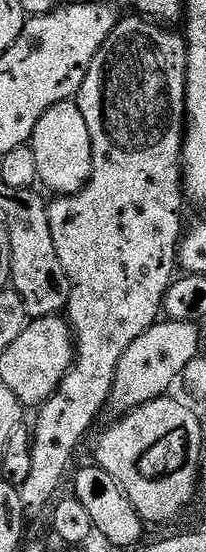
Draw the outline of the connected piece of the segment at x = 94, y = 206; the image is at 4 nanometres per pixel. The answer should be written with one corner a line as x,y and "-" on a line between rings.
141,16
123,17
117,28
108,36
108,40
96,52
96,60
92,60
92,68
88,68
88,76
84,76
84,84
78,90
76,101
80,112
88,123
88,136
92,136
92,176
88,184
78,194
64,194
55,197
49,203
50,211
48,220
52,228
52,244
56,244
56,256
60,256
60,264
64,264
64,272
68,272
70,281
70,299
65,308
68,315
71,330
74,331
76,353
74,365
64,376
64,380
58,386
58,391
51,396
37,411
38,419
34,422
34,447
30,450
30,467
26,470
26,479
22,486
17,487
22,505
22,513
27,519
38,518
42,513
49,511
59,497
58,489
62,481
71,473
70,465
74,462
74,453
78,445
86,438
86,433
94,426
94,421
106,410
106,401
112,392
112,384
116,380
116,368
120,368
120,360
128,347
132,345
136,336
144,336
148,328
159,321
163,313
162,302
170,283
176,277
178,265
178,248
184,237
184,225
182,226
182,198
184,199
184,179
182,177
182,143
186,132
186,40
181,33
173,34
173,29
159,24
153,20
147,20

